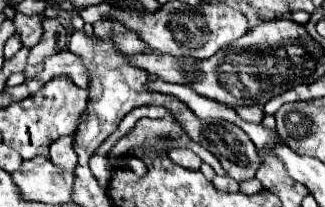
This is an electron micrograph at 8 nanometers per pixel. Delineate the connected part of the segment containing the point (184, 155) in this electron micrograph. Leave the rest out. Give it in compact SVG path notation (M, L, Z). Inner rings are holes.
M173 149L169 151L169 157L181 165L181 167L187 167L187 169L199 169L201 167L201 157L195 155L191 149Z

